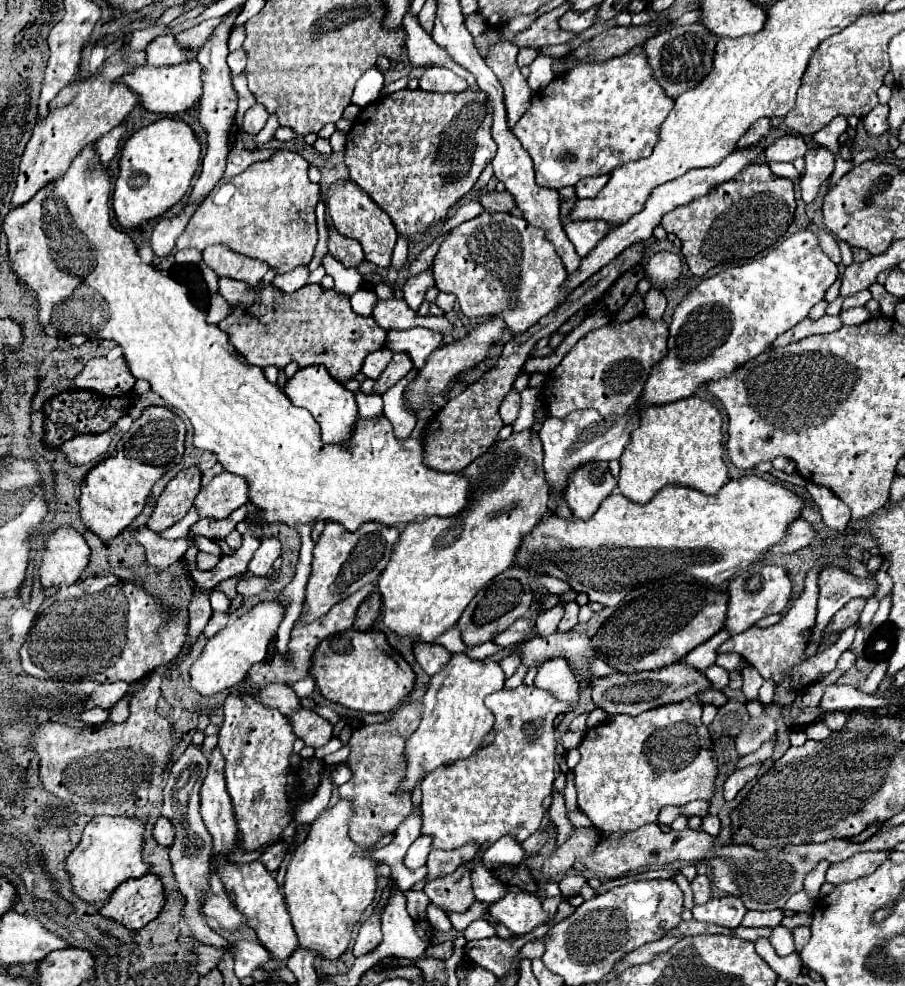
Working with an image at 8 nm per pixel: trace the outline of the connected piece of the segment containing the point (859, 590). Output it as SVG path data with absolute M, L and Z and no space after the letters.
M826 566L818 574L818 618L814 630L812 630L811 641L809 641L804 656L815 654L821 644L822 632L826 624L832 620L832 616L852 598L872 598L878 584L876 580L858 578L838 566Z

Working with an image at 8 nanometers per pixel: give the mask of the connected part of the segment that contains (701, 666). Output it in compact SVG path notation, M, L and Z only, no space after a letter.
M720 630L712 640L706 640L704 644L696 646L692 652L688 652L688 656L684 656L678 662L686 664L686 666L690 666L690 668L694 668L698 672L704 672L716 660L716 646L724 644L728 638L730 638L730 634L726 630Z

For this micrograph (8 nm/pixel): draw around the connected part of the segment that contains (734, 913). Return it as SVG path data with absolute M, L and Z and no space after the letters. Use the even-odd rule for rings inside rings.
M736 896L712 898L710 902L692 908L694 920L712 922L712 924L728 926L728 928L738 928L744 914L746 914L746 908L744 908L742 900L736 898Z

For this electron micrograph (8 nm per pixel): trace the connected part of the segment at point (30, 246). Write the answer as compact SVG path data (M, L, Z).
M92 146L84 148L70 164L68 172L52 186L52 188L44 188L44 192L38 192L28 204L24 204L24 208L14 208L10 210L10 214L6 216L4 220L4 232L8 236L8 258L10 258L10 268L12 272L18 276L18 284L32 290L36 300L38 300L38 322L42 326L42 332L46 336L70 336L70 334L82 334L86 336L88 340L114 340L120 348L122 348L122 356L128 364L128 370L134 378L142 378L142 380L148 380L152 390L156 394L160 394L164 398L164 402L172 408L178 408L186 414L186 418L190 420L190 424L194 426L194 438L192 438L192 444L194 448L200 448L200 450L206 450L206 452L212 452L218 456L218 462L224 466L226 472L230 474L236 474L236 476L242 476L246 478L248 482L248 500L256 506L256 514L248 514L246 516L246 522L254 522L258 526L264 526L264 524L270 524L270 522L282 522L282 524L288 524L288 526L294 526L302 538L302 550L304 550L304 556L300 556L298 564L296 564L296 576L294 580L284 588L282 592L282 598L284 598L284 606L286 606L286 614L284 614L284 620L278 628L278 636L276 636L276 650L278 654L284 658L284 660L290 660L290 650L288 650L288 640L290 640L290 630L300 614L300 604L304 604L304 584L308 582L308 572L310 572L310 562L313 560L313 549L315 543L310 538L310 530L314 526L316 520L324 520L324 522L338 522L342 524L348 531L355 532L366 522L380 522L384 526L396 526L396 524L408 524L408 522L422 522L430 516L440 516L440 518L446 518L446 516L456 516L460 514L466 506L468 506L468 500L470 500L470 480L462 474L462 472L438 472L438 470L432 470L424 464L424 446L422 446L422 440L412 440L412 438L406 438L406 440L398 440L394 438L392 434L392 424L388 422L388 418L382 414L382 416L376 416L376 418L358 418L354 426L364 426L364 432L362 430L356 430L354 436L348 440L348 450L342 446L342 444L324 444L322 438L320 438L320 432L318 432L318 424L316 420L310 416L308 410L304 408L296 408L290 404L290 400L286 398L284 392L280 392L280 388L276 384L270 384L262 370L248 364L234 348L232 344L228 344L228 336L224 336L224 332L214 326L214 324L208 324L206 322L207 312L200 309L193 301L191 296L188 296L187 286L180 286L176 280L168 278L168 276L162 276L154 266L150 264L144 264L138 256L138 250L132 242L130 236L126 236L124 232L118 232L112 224L110 224L110 208L108 208L108 196L110 196L110 178L106 174L106 170L98 164L96 160L96 152L92 150Z

